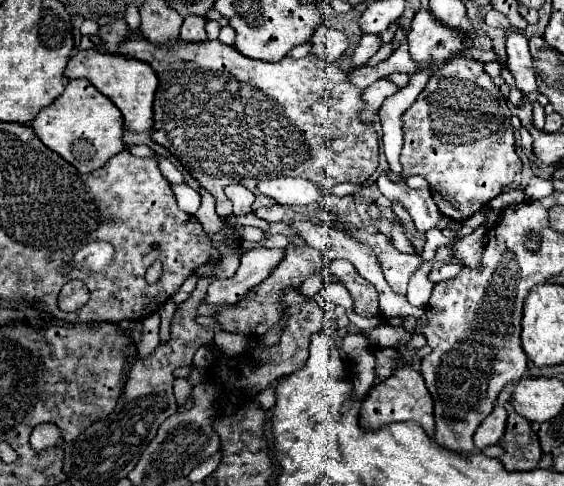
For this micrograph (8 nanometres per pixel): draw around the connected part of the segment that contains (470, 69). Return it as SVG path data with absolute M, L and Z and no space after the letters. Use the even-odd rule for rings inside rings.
M452 57L430 77L424 93L404 111L404 147L400 163L404 175L424 175L438 209L452 219L464 221L498 197L520 171L522 161L514 151L514 129L510 125L510 107L502 91L486 75L484 63L476 59Z

